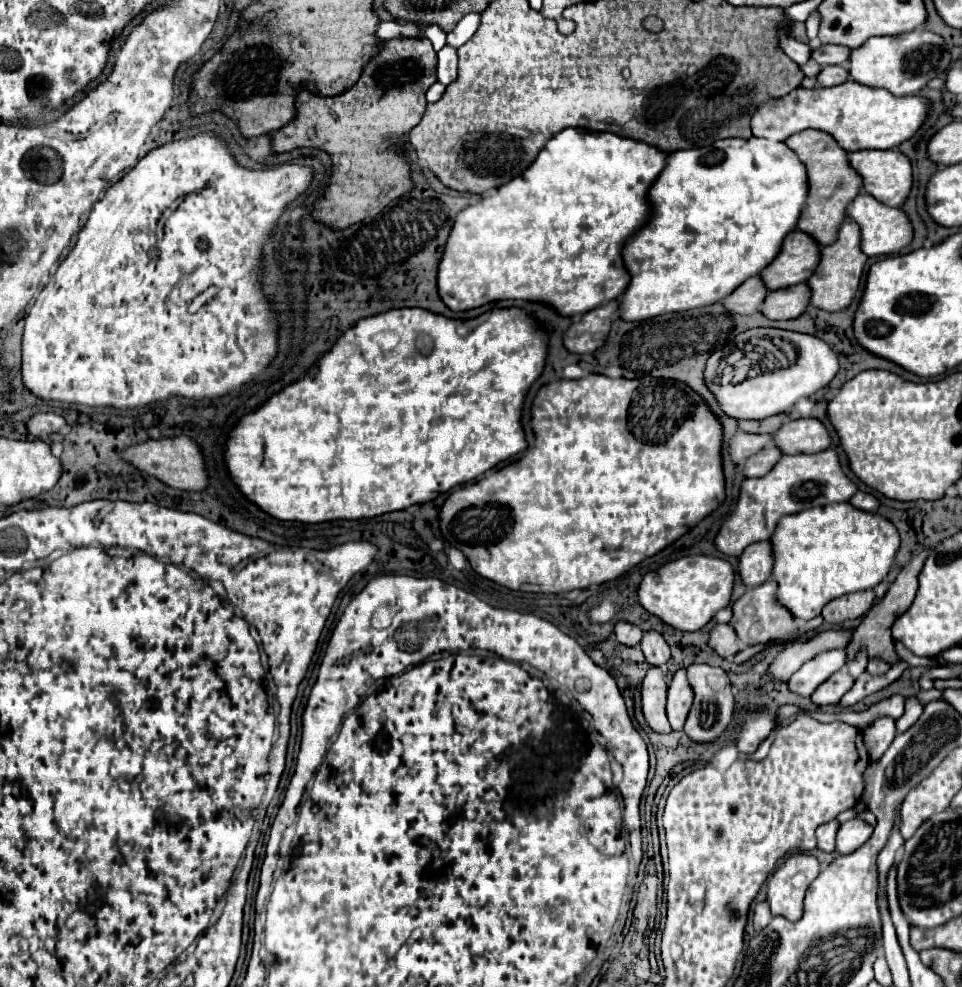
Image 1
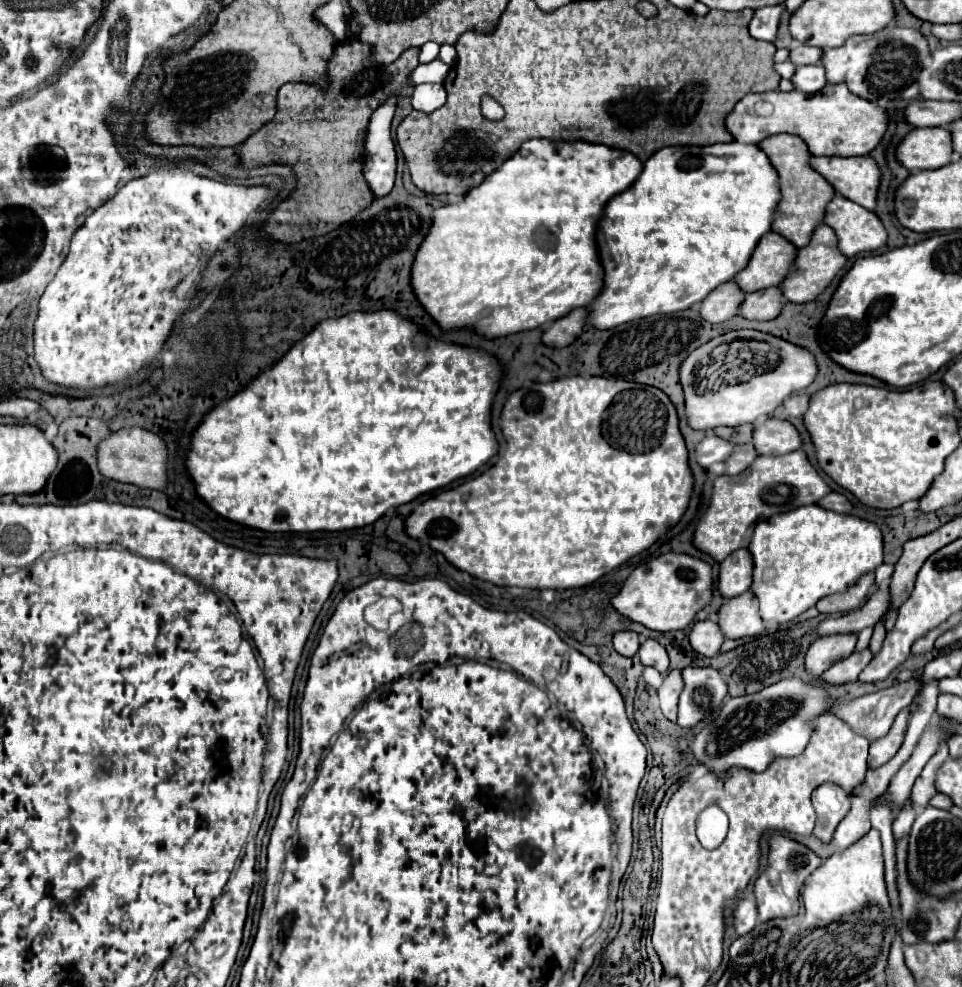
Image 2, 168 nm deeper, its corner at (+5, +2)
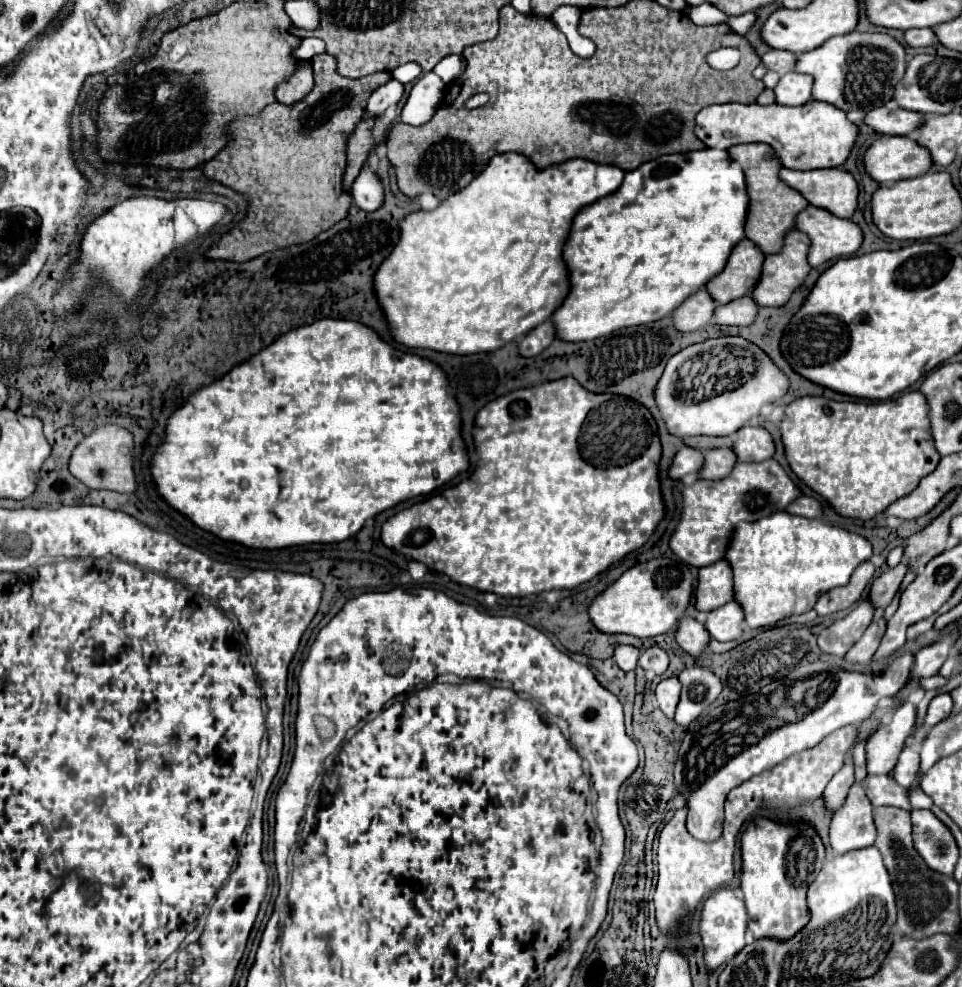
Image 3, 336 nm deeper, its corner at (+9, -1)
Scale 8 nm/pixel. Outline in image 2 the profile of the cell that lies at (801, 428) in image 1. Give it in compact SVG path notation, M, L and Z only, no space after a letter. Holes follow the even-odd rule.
M770 418L766 422L756 422L752 432L754 448L760 456L780 456L800 448L800 436L796 428L786 420Z

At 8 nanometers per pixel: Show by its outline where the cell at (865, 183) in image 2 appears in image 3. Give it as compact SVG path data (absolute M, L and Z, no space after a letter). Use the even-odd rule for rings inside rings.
M844 167L836 169L780 169L782 181L800 191L810 205L824 207L838 217L850 219L858 207L858 183Z

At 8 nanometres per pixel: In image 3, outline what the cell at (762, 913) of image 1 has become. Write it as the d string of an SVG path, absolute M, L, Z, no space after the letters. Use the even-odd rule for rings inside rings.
M722 889L710 895L702 907L702 921L700 921L700 935L706 951L704 955L706 967L716 969L722 963L730 961L746 945L746 929L748 929L748 917L746 917L744 899L740 893L732 889Z

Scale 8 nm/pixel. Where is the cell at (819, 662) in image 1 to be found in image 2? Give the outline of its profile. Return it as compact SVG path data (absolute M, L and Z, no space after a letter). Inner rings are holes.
M832 634L832 636L816 638L816 642L810 646L806 654L806 670L812 672L814 676L820 676L840 658L852 654L856 642L858 642L858 634Z

